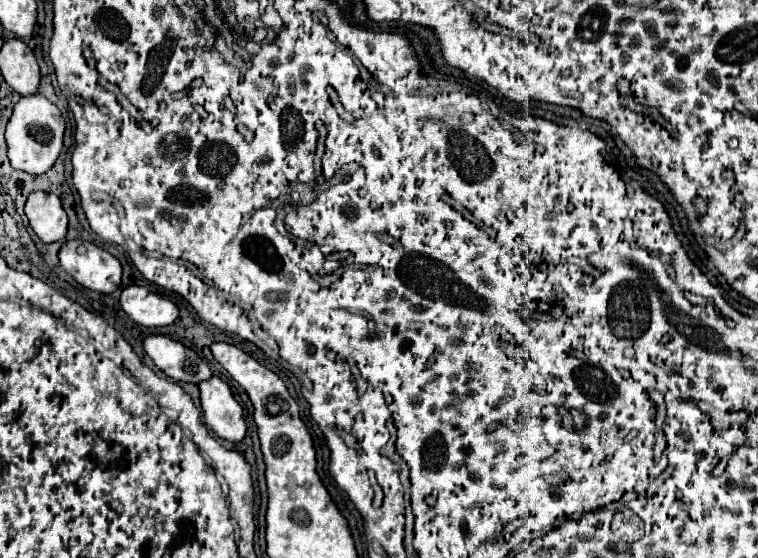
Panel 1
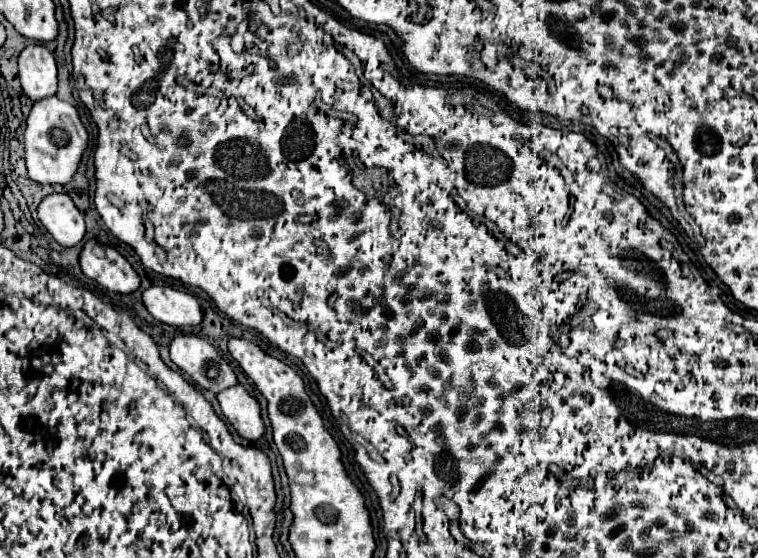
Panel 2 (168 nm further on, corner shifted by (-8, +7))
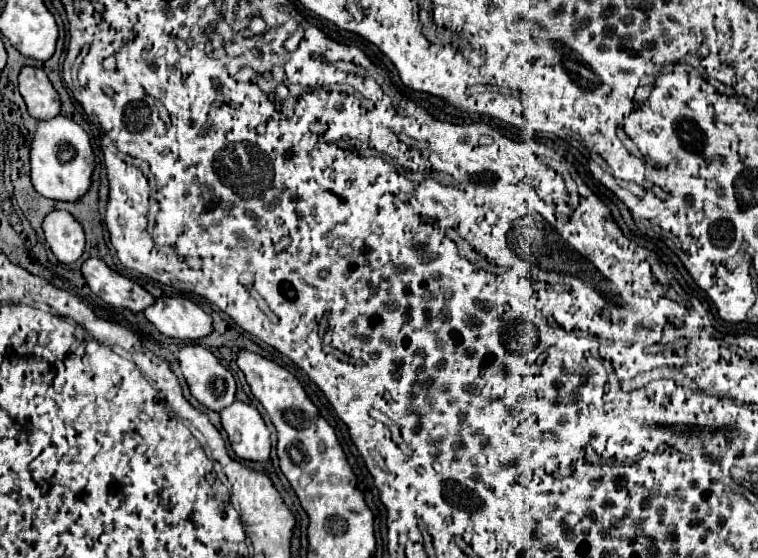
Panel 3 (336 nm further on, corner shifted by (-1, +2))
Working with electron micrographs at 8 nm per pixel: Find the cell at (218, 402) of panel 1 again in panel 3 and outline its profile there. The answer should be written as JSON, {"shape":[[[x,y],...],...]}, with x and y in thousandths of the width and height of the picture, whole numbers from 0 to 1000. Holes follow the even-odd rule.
{"shape":[[[307,720],[305,731],[297,731],[292,738],[292,756],[310,817],[331,828],[355,824],[358,774],[336,728]]]}

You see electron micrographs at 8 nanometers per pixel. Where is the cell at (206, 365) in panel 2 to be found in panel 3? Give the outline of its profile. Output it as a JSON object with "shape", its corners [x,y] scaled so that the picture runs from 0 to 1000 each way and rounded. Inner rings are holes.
{"shape":[[[244,620],[236,631],[239,667],[252,706],[276,735],[292,738],[310,720],[310,677],[268,620]]]}

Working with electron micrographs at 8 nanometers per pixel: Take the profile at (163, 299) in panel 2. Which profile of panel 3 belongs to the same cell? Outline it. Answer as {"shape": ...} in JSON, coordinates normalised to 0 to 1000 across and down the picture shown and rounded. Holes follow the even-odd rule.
{"shape":[[[244,530],[210,534],[191,556],[191,570],[218,602],[260,609],[281,595],[281,570]]]}

